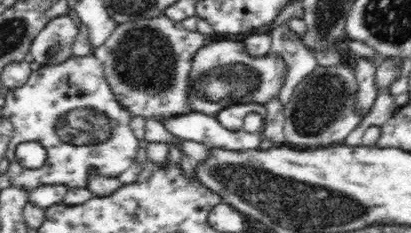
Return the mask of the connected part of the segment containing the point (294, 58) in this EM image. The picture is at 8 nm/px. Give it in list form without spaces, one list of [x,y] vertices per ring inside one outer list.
[[[286,23],[267,31],[271,35],[272,52],[279,55],[288,66],[285,84],[278,96],[279,102],[284,107],[289,102],[297,83],[318,64],[311,50],[303,45],[303,41],[299,41],[299,37],[288,28]]]

